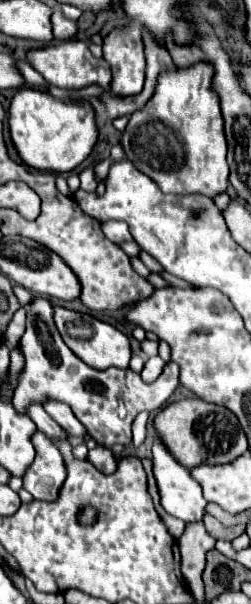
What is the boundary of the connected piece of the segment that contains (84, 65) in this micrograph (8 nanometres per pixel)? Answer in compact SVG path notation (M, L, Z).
M63 40L59 44L49 44L45 48L29 50L27 52L27 62L47 80L51 86L59 88L83 88L91 84L101 84L105 90L109 90L111 84L111 66L105 60L93 58L93 54L87 48L85 40Z

